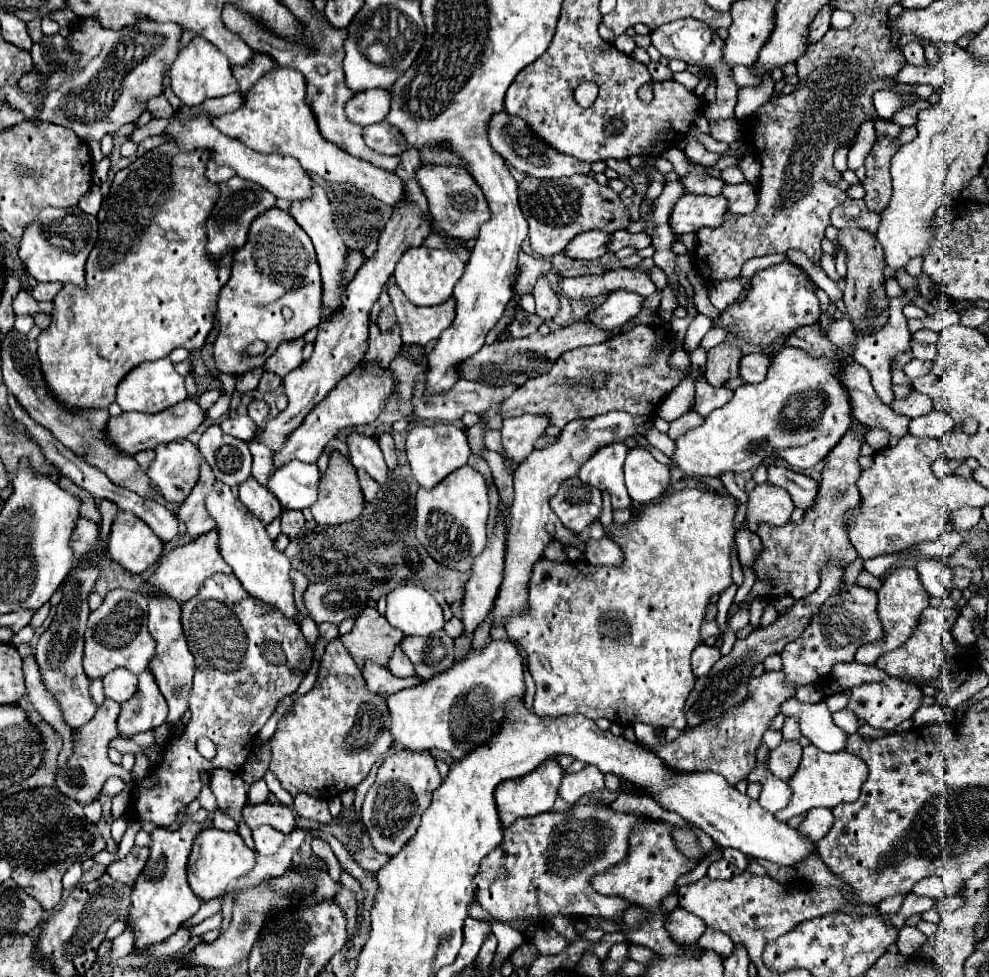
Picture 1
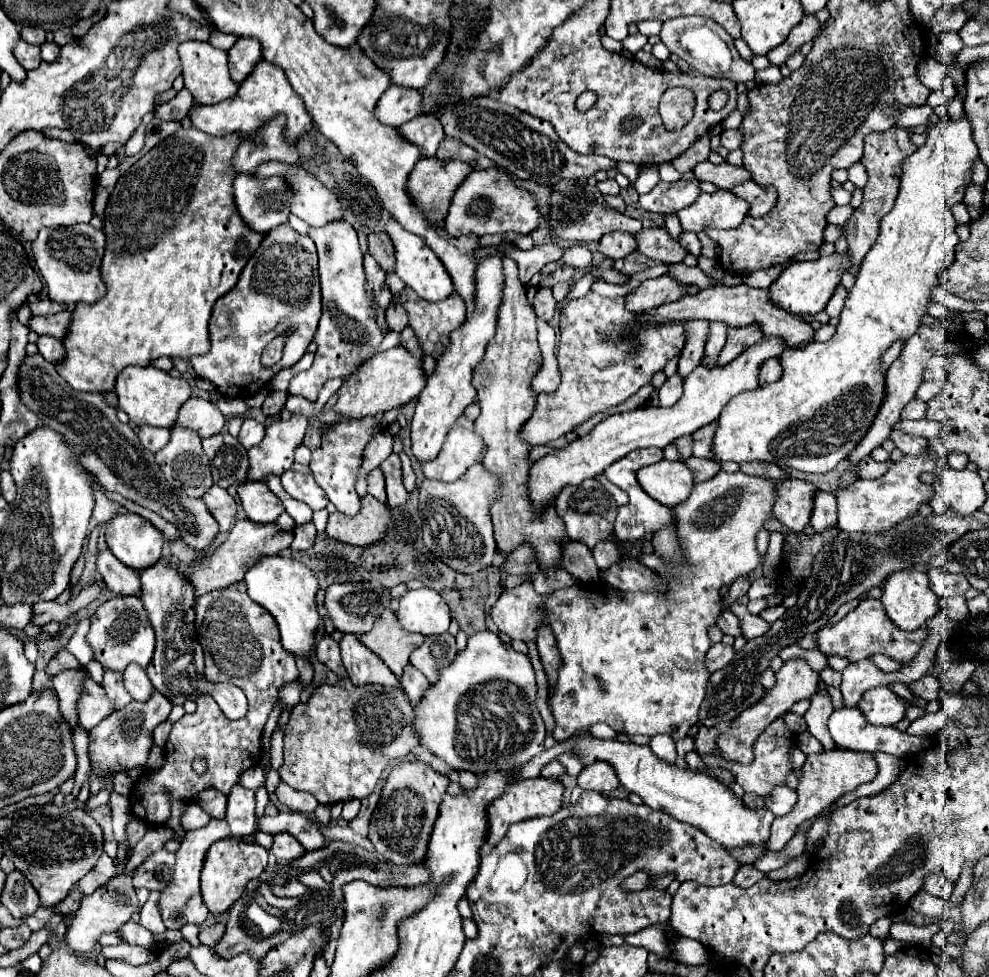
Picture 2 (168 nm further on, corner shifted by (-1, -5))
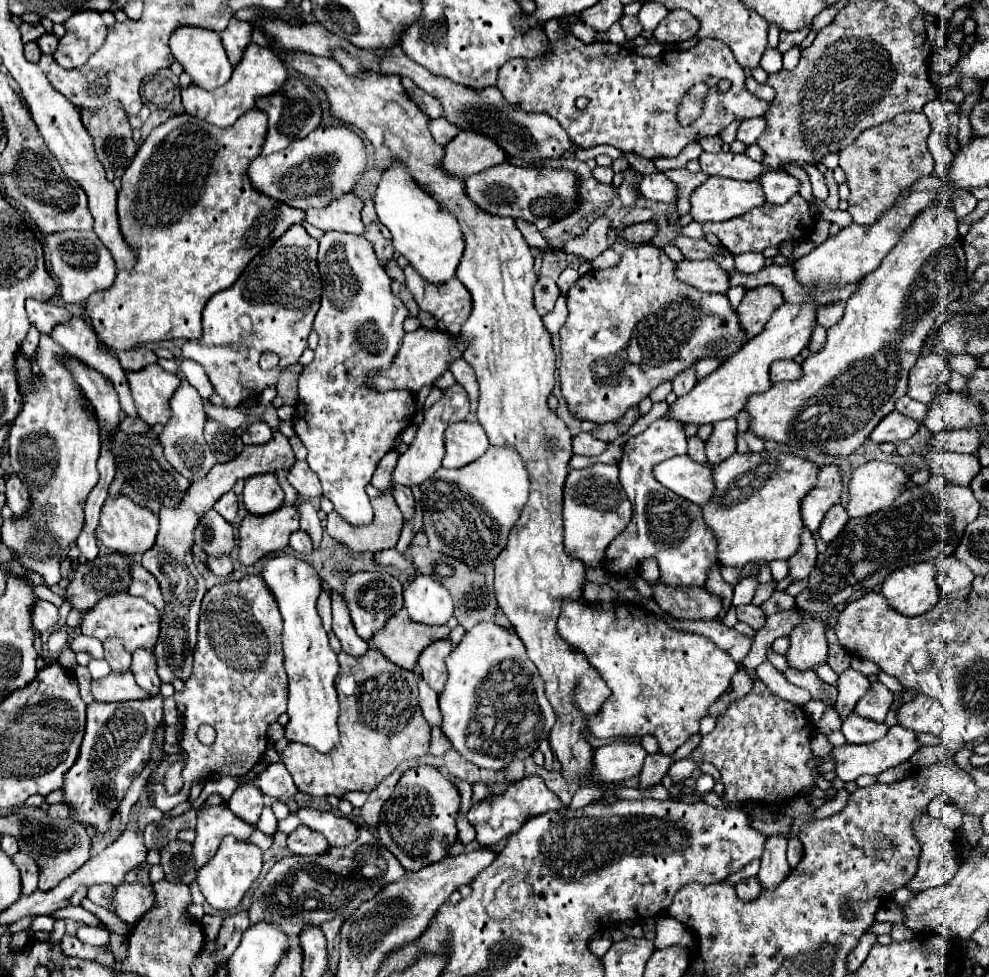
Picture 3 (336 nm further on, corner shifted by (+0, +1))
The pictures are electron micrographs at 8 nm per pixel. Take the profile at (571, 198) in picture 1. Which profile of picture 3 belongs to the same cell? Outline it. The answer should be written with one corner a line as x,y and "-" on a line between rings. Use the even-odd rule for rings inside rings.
636,206
636,208
632,208
624,218
622,218
622,224
638,224
638,222
648,222
652,218
652,210
648,210
648,208
640,208
640,206

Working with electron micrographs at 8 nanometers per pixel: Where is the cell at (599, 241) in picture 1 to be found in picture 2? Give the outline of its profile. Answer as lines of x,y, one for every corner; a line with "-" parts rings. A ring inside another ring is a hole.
611,232
607,236
603,236
599,240
599,250
607,256
607,258
625,258
629,254
633,254
635,248
635,234
629,232

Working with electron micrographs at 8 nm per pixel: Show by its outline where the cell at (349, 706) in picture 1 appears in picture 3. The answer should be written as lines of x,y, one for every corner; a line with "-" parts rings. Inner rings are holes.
370,648
362,658
350,658
340,652
338,660
340,676
344,676
344,680
336,680
340,702
338,744
328,754
320,754
300,742
290,742
280,752
280,760
292,774
298,790
312,796
372,792
400,762
424,756
430,744
430,724
424,720
418,706
418,674
394,666
374,648

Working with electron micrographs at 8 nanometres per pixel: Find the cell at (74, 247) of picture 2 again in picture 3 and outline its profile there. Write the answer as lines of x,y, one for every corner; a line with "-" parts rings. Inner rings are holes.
66,230
46,234
44,248
50,254
50,268
60,284
60,296
64,302
68,304
84,302
90,294
106,290
114,284
116,278
114,258
94,230

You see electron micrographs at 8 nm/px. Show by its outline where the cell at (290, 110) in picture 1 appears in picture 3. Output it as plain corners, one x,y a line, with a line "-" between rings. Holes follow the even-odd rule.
250,44
244,50
244,56
240,60
240,64
234,68
234,74
232,74
230,82
226,86
222,86
222,90
206,92
206,90
192,84
186,90
182,90
182,104
184,104
186,114
202,118
202,120
210,122
212,126
226,128
226,126
234,124
238,120
238,116
252,110
258,98
272,96
278,90
282,90
286,80
288,80
288,70
286,70
286,66
282,66
278,56
270,48

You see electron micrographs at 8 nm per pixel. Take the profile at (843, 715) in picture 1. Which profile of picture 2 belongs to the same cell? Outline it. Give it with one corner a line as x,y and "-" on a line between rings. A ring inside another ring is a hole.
839,708
829,718
829,732
839,748
859,750
859,752
887,752
899,758
907,758
915,752
923,752
929,748
929,738
925,736
909,736
907,732
899,732
893,726
873,726
857,708

